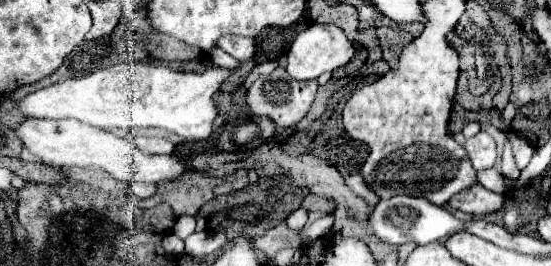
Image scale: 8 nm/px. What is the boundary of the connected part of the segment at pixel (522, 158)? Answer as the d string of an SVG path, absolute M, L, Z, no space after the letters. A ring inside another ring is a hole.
M507 131L507 135L511 137L511 143L513 143L513 155L515 155L515 163L517 163L517 167L519 167L519 169L525 169L535 149L533 149L523 137L519 137L517 133Z

